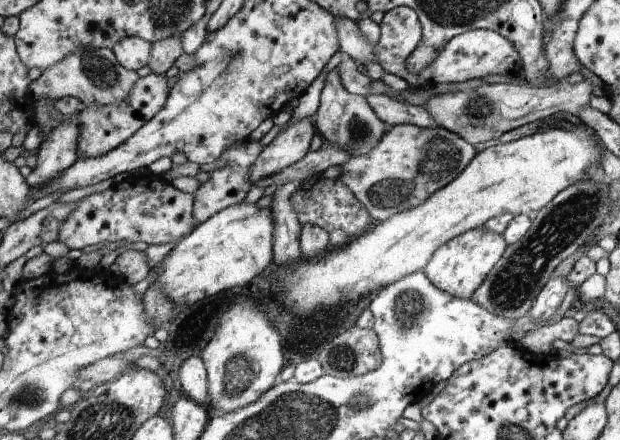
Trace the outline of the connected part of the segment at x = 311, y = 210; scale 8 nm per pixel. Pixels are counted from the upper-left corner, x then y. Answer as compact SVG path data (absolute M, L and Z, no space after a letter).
M323 173L315 174L299 182L292 196L292 204L302 228L312 225L323 228L329 234L339 230L346 233L352 240L364 236L375 223L369 210L357 199L349 186L342 182L341 178L327 178Z

